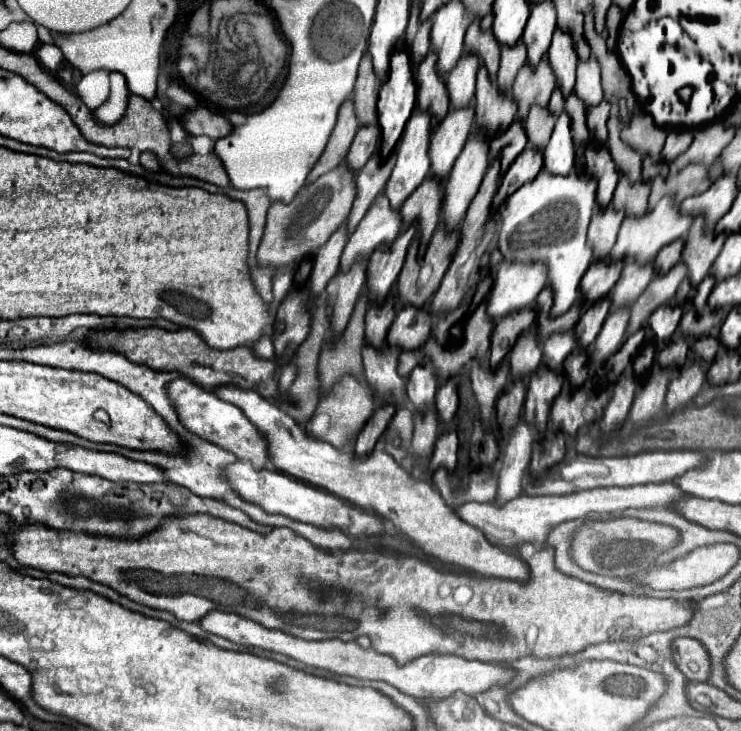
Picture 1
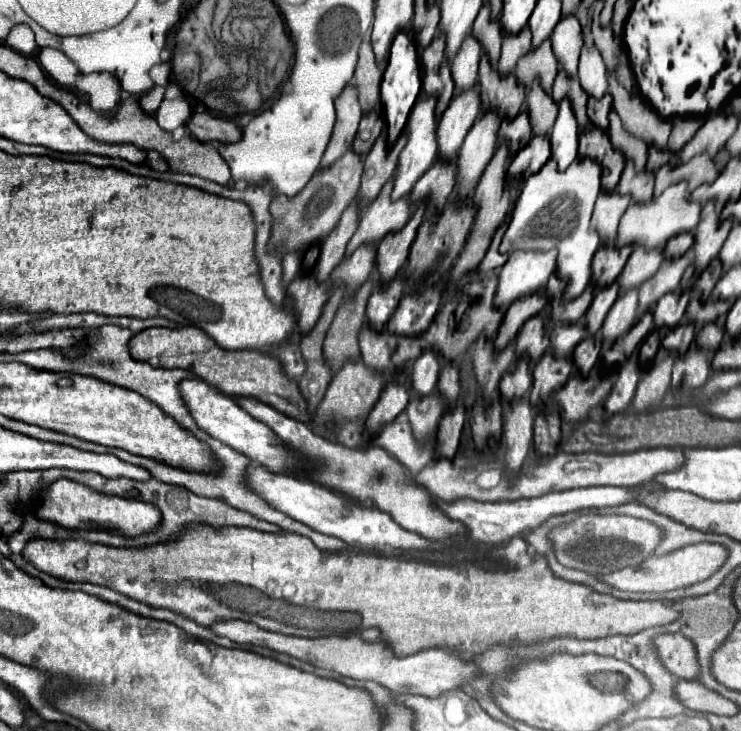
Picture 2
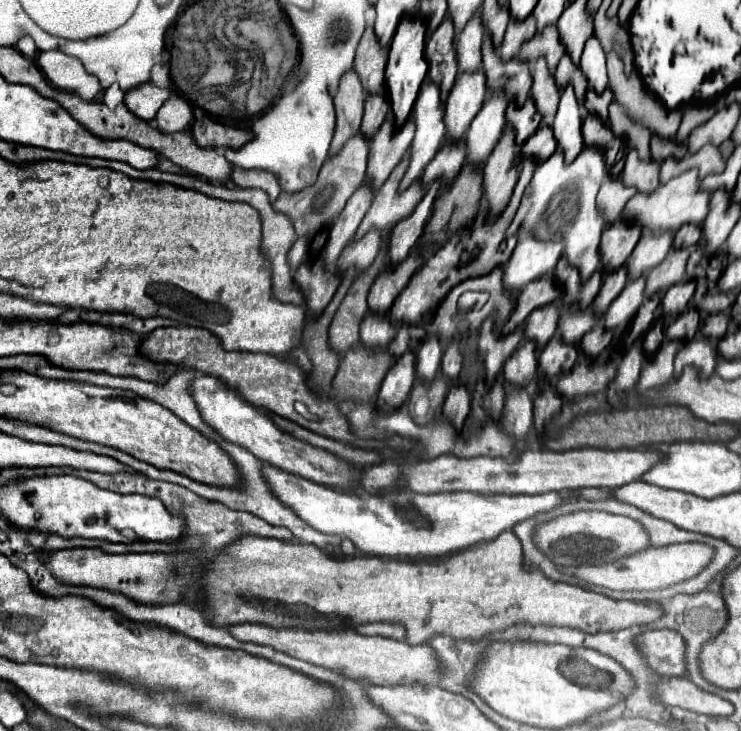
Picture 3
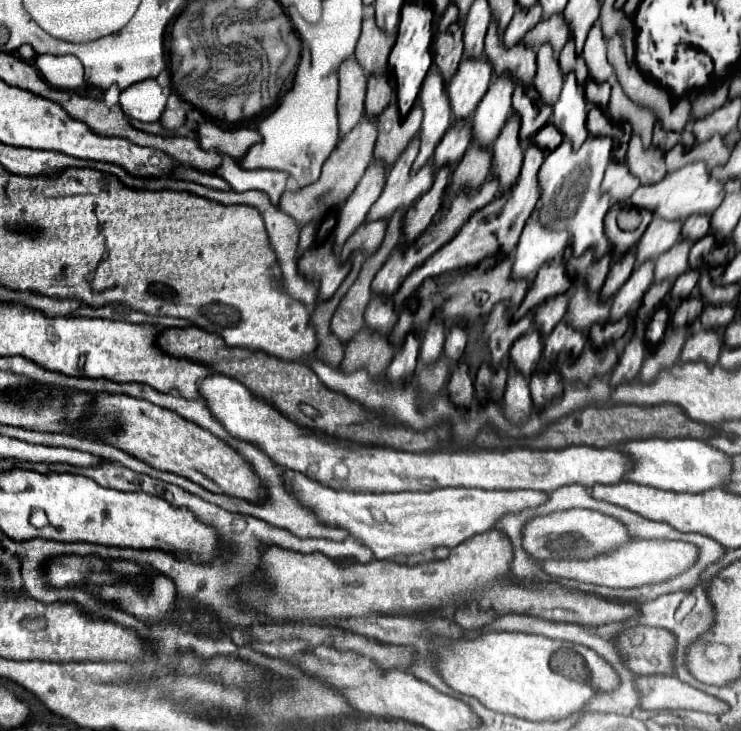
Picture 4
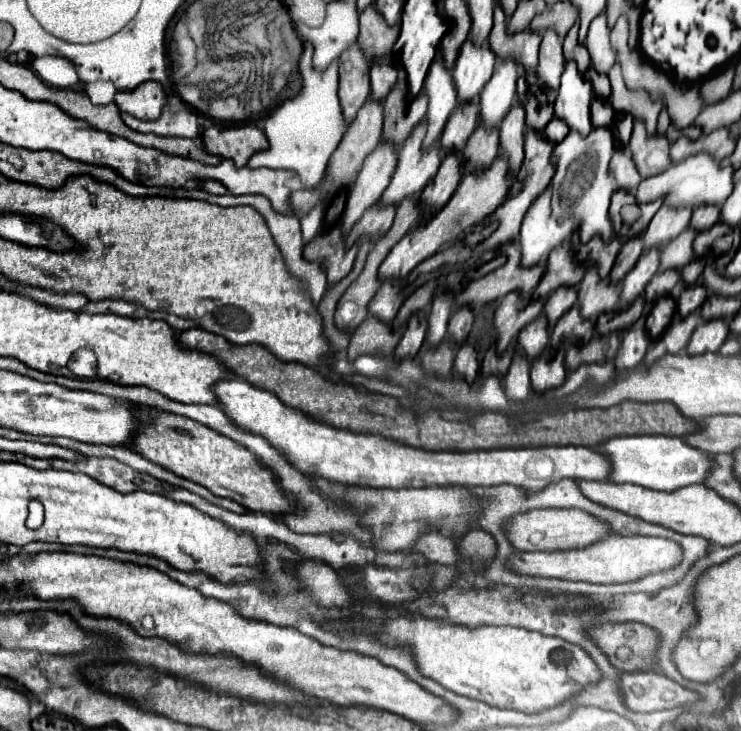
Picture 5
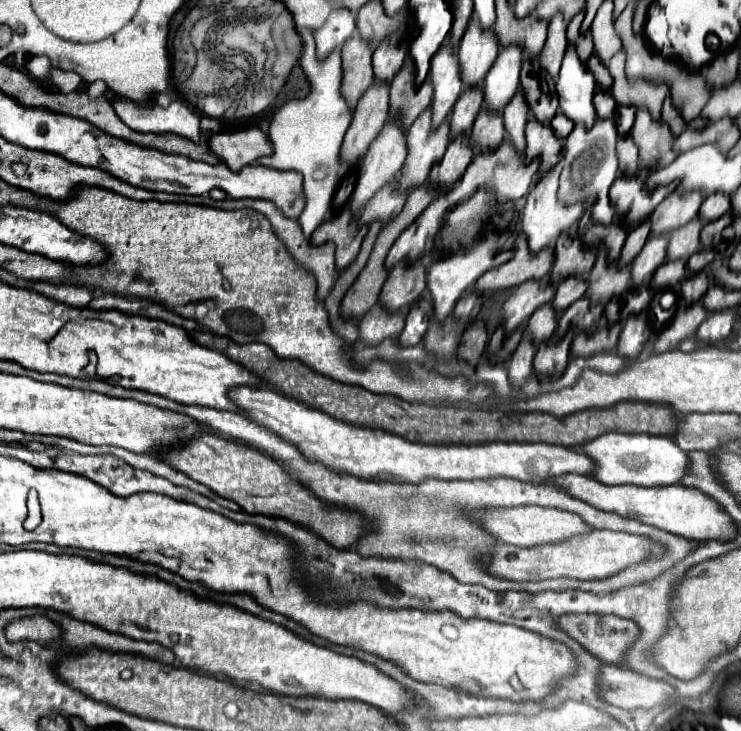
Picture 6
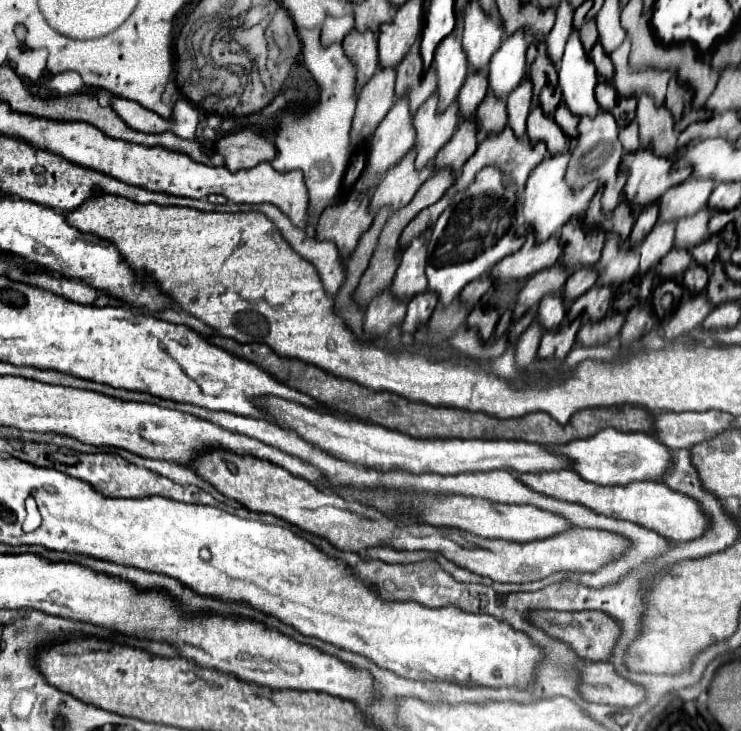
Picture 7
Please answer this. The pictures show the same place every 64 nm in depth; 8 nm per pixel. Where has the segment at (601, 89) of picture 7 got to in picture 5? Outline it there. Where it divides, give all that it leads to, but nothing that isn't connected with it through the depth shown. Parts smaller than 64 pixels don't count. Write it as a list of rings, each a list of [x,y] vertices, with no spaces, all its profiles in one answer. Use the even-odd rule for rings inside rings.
[[[594,98],[592,102],[592,124],[594,127],[610,127],[612,124],[614,110],[608,100]]]

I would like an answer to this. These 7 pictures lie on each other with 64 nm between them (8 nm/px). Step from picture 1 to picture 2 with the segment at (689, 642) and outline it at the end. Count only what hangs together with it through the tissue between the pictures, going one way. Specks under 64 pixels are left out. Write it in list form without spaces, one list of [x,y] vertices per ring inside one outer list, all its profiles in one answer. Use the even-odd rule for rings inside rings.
[[[658,634],[652,638],[654,650],[662,666],[678,678],[692,680],[698,672],[694,644],[682,634]]]

